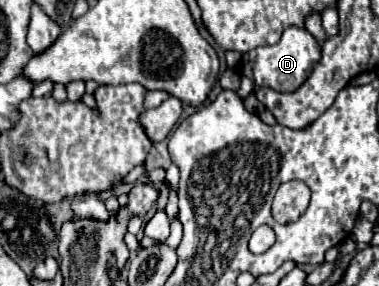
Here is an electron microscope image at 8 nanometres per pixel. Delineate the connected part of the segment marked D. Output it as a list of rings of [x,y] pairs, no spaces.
[[[290,27],[284,31],[282,39],[276,45],[258,47],[244,53],[238,69],[240,69],[240,75],[248,77],[254,83],[254,91],[262,87],[270,87],[278,93],[292,93],[310,77],[318,59],[320,59],[320,45],[316,43],[316,39],[306,29]]]

